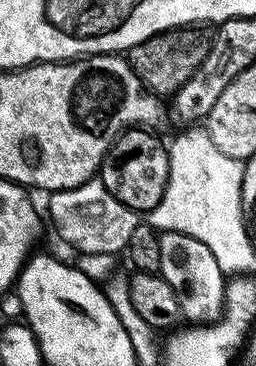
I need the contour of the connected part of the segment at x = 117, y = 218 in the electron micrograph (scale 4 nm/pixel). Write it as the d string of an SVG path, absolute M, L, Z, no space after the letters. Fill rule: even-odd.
M98 177L88 179L72 190L55 191L49 199L50 217L59 237L92 257L109 257L120 250L123 252L131 244L134 229L142 223L139 212L130 210L107 194Z

